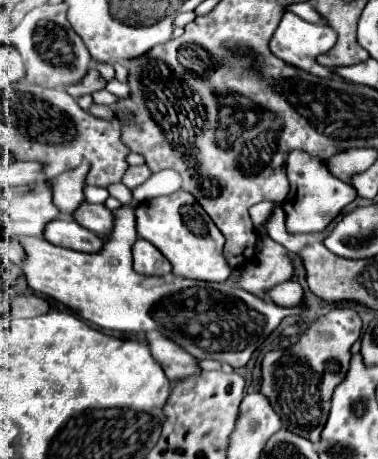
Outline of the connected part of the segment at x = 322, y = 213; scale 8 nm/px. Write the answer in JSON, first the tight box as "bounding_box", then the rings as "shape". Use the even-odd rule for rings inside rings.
{"bounding_box":[282,150,356,234],"shape":[[[300,150],[290,152],[286,160],[286,174],[290,180],[288,202],[302,202],[302,204],[288,204],[286,200],[282,202],[288,232],[304,232],[304,234],[320,232],[342,212],[344,206],[348,206],[356,198],[356,190],[350,184],[340,182],[326,170],[326,166],[318,158],[310,158],[306,152]]]}

